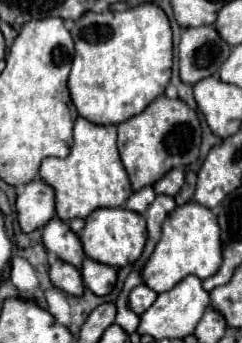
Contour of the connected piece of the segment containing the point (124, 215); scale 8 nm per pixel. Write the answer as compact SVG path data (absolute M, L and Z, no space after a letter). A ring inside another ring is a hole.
M96 209L92 215L86 217L86 225L80 233L80 241L84 245L84 251L88 257L94 261L106 263L110 267L124 267L124 265L134 265L138 257L144 251L148 239L148 229L146 229L146 219L140 213L134 213L130 209Z

